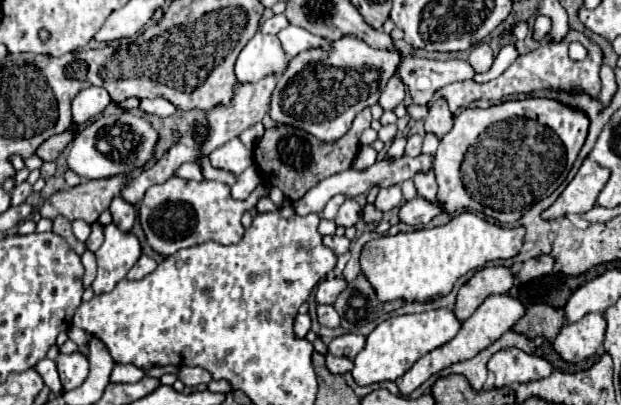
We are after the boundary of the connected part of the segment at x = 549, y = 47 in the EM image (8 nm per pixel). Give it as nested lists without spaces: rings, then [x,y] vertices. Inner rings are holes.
[[[570,31],[566,35],[564,43],[546,43],[546,45],[540,45],[538,49],[534,49],[526,55],[520,55],[498,79],[492,79],[486,83],[476,83],[474,79],[456,81],[456,83],[446,85],[446,89],[440,89],[434,97],[446,97],[450,111],[454,115],[460,111],[460,107],[468,107],[468,103],[478,101],[478,99],[500,101],[508,95],[532,93],[532,91],[540,91],[540,89],[550,89],[556,93],[586,93],[590,97],[598,97],[600,95],[598,71],[602,67],[602,61],[604,61],[604,53],[596,43],[592,43],[580,31]],[[572,41],[580,41],[588,49],[588,57],[584,61],[572,61],[568,57],[568,43],[572,43]]]

